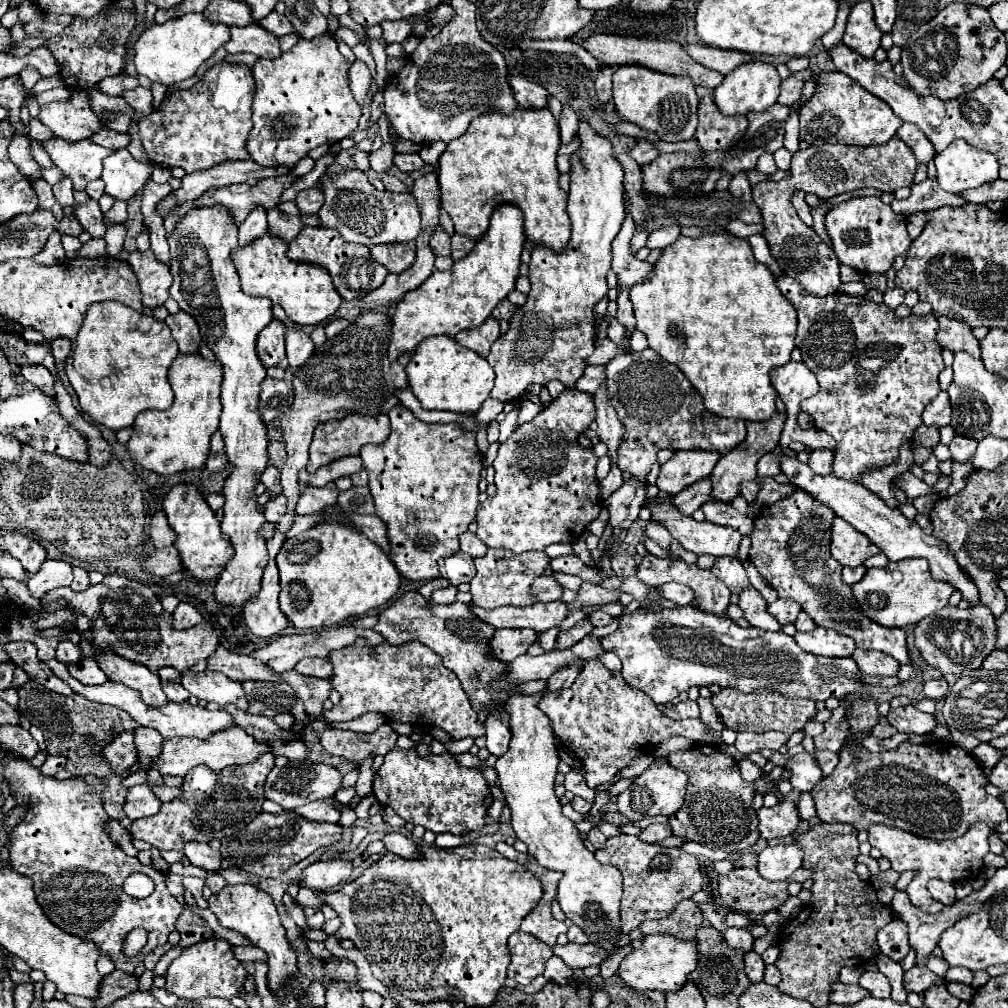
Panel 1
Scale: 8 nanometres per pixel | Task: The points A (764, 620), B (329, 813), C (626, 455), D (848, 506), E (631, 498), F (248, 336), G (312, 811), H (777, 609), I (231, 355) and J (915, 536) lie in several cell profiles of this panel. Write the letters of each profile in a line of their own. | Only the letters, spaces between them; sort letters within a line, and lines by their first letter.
A
B G
C
D J
E
F I
H

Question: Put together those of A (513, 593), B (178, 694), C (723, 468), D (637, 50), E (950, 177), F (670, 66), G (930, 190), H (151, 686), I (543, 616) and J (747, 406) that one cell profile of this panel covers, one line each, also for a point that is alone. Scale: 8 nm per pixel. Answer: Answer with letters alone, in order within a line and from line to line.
A
B
C
D F
E
G
H
I
J

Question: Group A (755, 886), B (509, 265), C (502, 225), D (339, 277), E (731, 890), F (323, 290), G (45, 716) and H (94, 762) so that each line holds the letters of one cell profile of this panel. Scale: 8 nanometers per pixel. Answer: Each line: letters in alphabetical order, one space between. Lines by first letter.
A E
B C
D
F
G H

